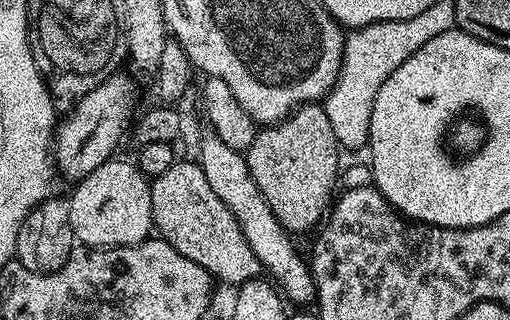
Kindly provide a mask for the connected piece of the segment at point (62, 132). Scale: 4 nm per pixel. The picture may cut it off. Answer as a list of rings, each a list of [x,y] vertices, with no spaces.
[[[111,74],[103,84],[98,84],[96,90],[84,94],[66,116],[57,121],[54,133],[52,155],[57,171],[70,182],[84,179],[96,166],[115,155],[114,147],[122,140],[122,131],[130,120],[134,103],[138,100],[138,88],[130,76]]]

